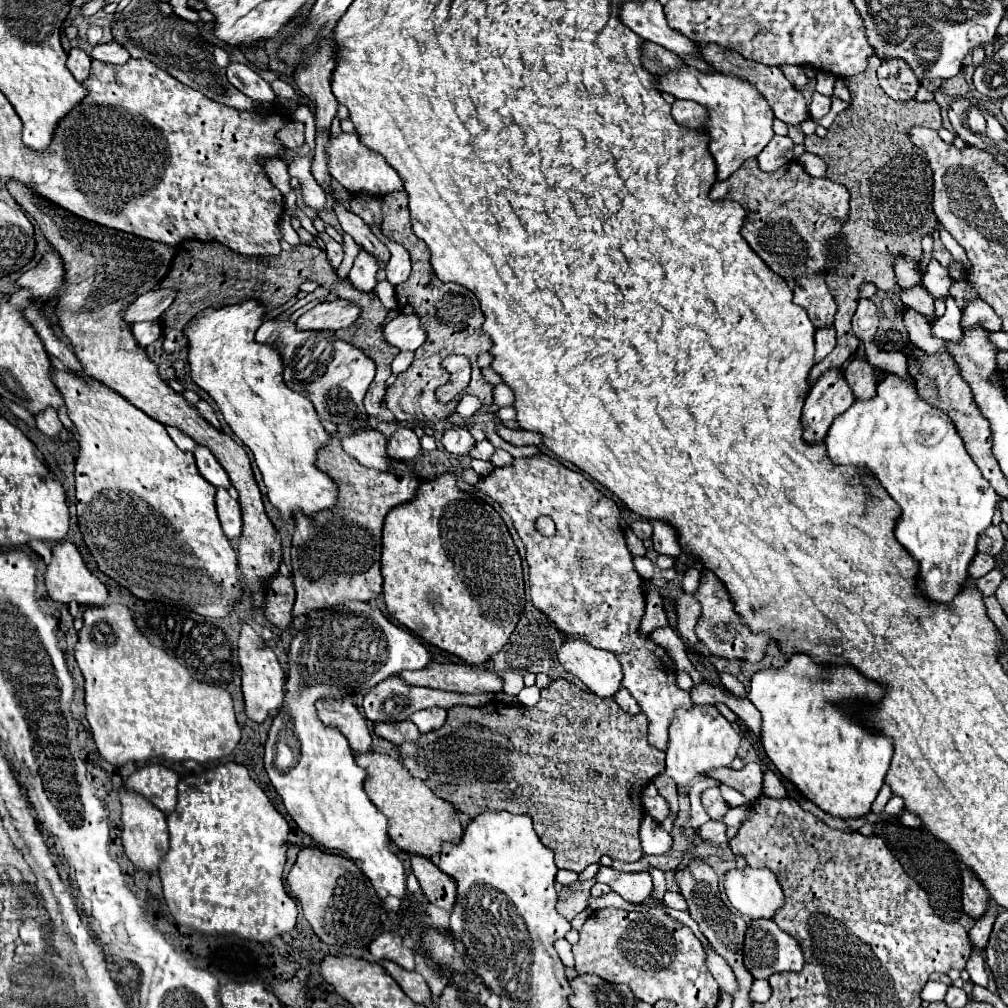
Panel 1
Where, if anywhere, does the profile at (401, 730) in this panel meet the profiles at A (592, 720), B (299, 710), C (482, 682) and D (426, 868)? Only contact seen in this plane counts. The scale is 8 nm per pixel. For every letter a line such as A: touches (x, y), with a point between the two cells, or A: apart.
A: touches (410, 741)
B: apart
C: apart
D: apart

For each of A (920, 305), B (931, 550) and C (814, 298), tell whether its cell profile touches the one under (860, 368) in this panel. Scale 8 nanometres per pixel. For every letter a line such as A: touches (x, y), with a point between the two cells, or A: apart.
A: apart
B: touches (869, 398)
C: apart

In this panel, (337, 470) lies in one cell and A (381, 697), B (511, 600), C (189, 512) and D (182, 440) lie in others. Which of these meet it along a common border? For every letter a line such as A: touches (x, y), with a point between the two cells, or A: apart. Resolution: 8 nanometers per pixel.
A: apart
B: touches (381, 534)
C: apart
D: apart

